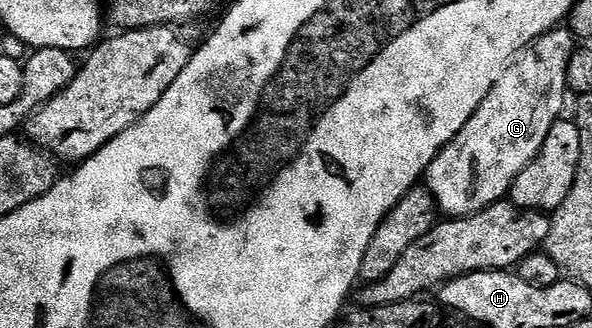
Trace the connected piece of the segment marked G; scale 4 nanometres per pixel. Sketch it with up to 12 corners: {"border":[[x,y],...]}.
{"border":[[575,38],[501,71],[423,175],[440,213],[500,202],[558,125]]}

